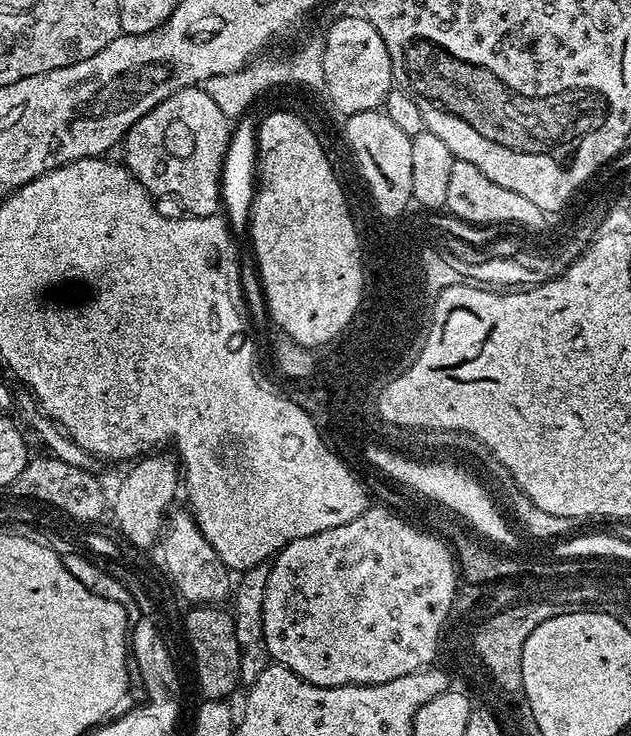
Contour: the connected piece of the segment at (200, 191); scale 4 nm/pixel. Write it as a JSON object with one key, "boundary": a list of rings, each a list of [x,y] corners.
{"boundary":[[[203,87],[183,88],[158,102],[158,106],[151,108],[145,116],[138,118],[138,122],[134,122],[134,126],[130,126],[122,141],[122,163],[145,192],[153,197],[173,196],[189,216],[215,216],[222,208],[221,172],[232,131],[230,117],[218,110],[214,98],[210,98]]]}

